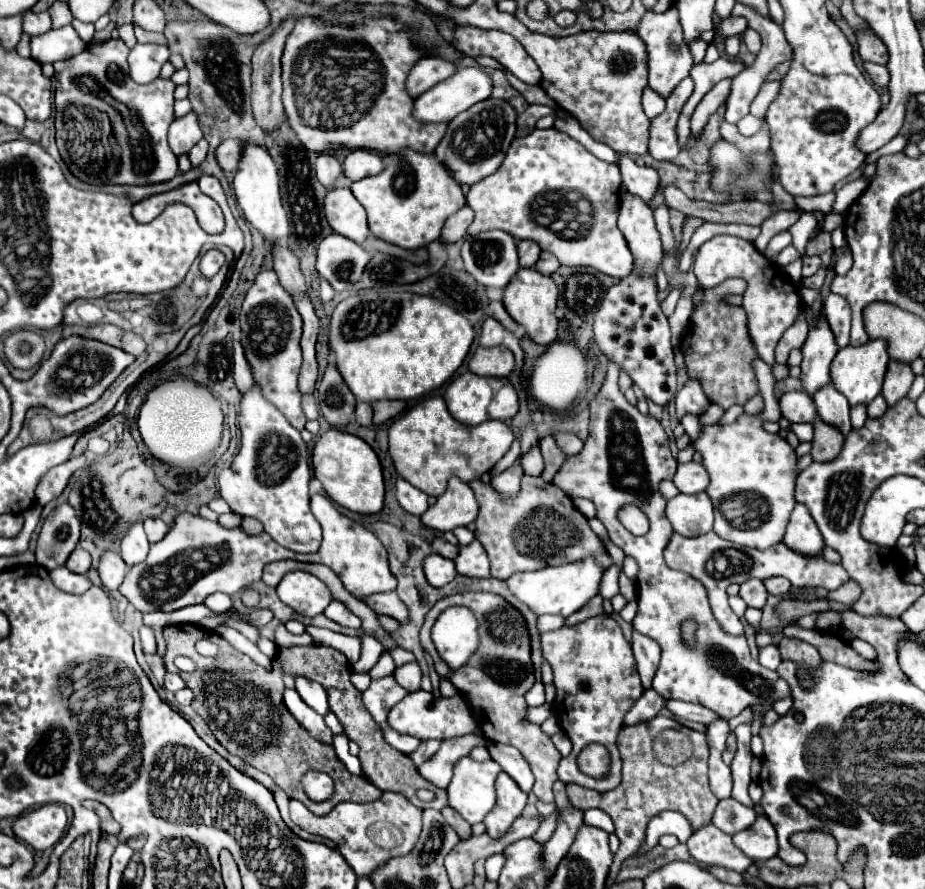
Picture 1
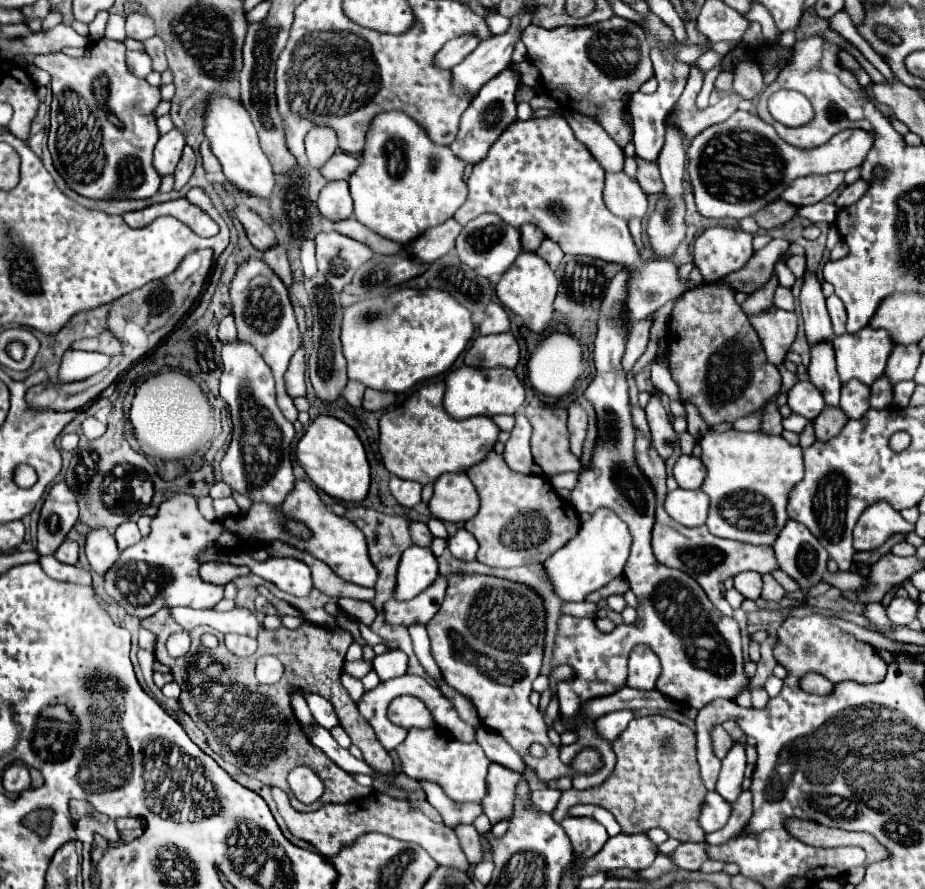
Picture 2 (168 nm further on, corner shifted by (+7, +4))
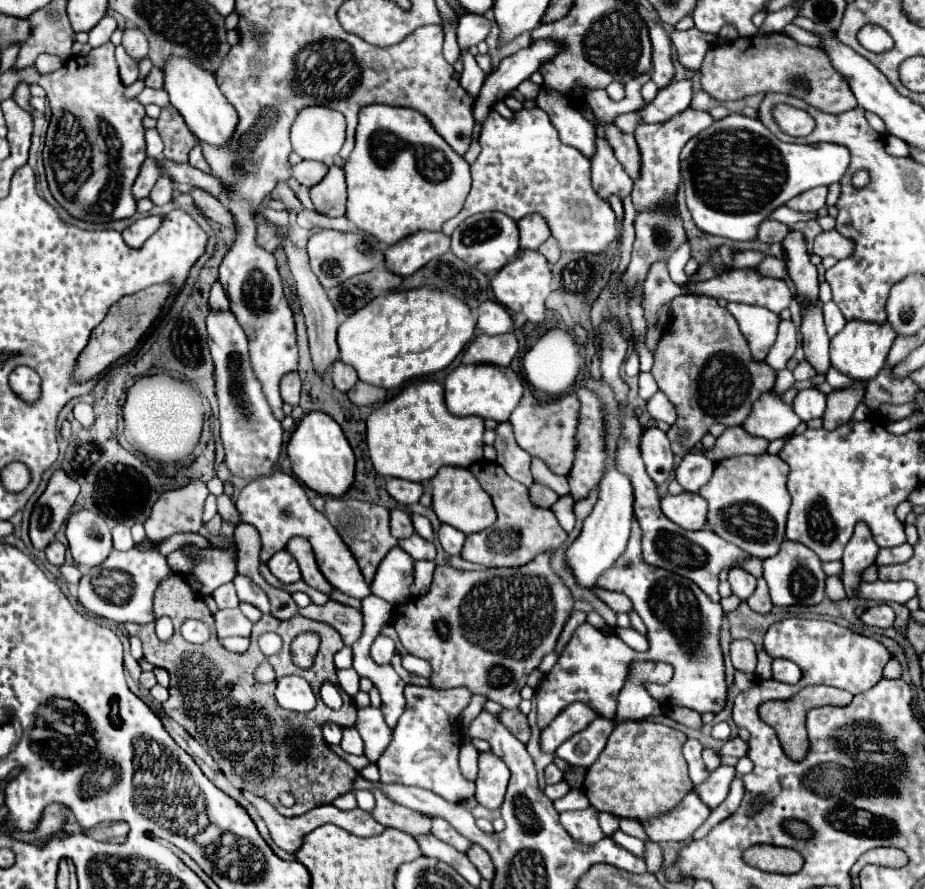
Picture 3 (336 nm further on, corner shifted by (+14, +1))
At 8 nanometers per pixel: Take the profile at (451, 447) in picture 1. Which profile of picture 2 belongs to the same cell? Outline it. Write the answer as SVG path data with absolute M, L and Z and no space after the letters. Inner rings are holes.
M435 381L417 387L403 405L387 411L379 419L379 453L389 473L417 481L421 485L435 483L443 473L461 473L483 461L497 441L499 427L489 417L453 419L443 409L445 383Z

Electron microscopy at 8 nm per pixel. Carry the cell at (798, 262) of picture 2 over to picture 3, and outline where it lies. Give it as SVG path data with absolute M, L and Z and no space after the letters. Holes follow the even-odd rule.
M768 256L760 266L756 266L764 276L772 276L772 278L786 278L788 270L786 270L786 260L784 258L774 258Z

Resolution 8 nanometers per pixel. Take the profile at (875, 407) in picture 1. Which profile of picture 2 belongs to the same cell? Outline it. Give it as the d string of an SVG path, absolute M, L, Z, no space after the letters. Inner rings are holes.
M881 375L871 385L871 407L873 409L887 409L893 403L893 383L887 379L887 375Z

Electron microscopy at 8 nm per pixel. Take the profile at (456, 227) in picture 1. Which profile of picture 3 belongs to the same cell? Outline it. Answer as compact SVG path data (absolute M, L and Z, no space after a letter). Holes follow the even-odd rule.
M416 232L394 246L388 246L386 268L398 276L412 276L416 270L426 266L430 260L450 250L450 238L444 232Z

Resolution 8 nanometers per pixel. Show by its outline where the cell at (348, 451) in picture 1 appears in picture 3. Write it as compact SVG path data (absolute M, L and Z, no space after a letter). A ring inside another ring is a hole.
M324 412L306 414L296 426L286 450L292 462L292 472L320 496L340 498L350 490L356 472L356 458L342 428L328 414Z

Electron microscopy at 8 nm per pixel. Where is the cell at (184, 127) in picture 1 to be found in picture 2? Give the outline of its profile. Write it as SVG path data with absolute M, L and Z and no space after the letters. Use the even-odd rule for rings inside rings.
M177 129L169 131L167 135L163 135L157 145L155 145L155 157L153 157L153 167L161 177L167 177L175 171L181 153L185 147L185 139L181 137L181 133L177 133Z

